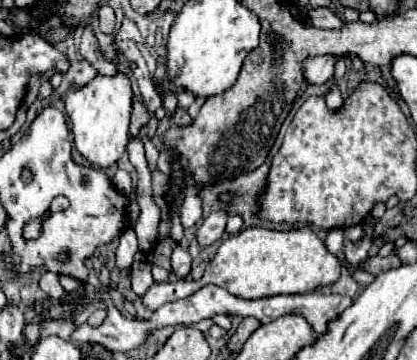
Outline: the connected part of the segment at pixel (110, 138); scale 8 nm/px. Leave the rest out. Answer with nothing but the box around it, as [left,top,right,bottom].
[66,72,132,168]

